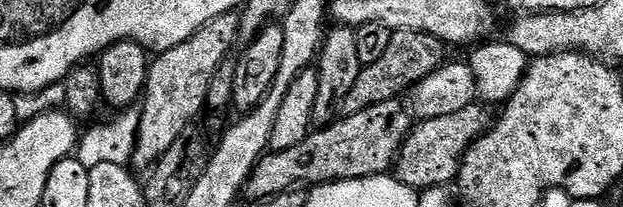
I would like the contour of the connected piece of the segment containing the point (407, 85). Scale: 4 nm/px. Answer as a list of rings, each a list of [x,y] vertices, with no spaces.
[[[392,32],[386,54],[379,61],[374,61],[374,65],[361,67],[358,81],[354,81],[354,89],[350,89],[350,94],[344,102],[343,114],[362,113],[362,109],[370,109],[370,105],[382,105],[382,101],[391,99],[399,100],[415,83],[444,66],[446,62],[444,51],[446,44],[430,33]]]

